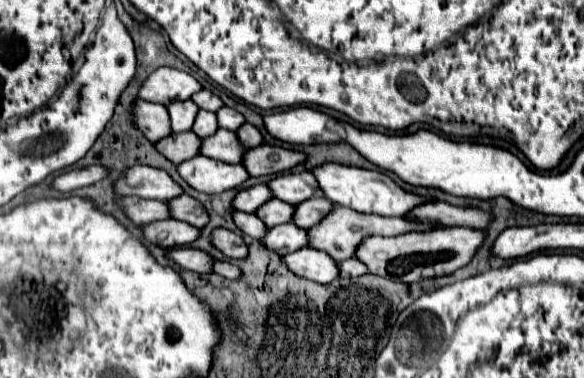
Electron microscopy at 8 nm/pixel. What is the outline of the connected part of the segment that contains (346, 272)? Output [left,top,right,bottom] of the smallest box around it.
[339,257,369,279]

